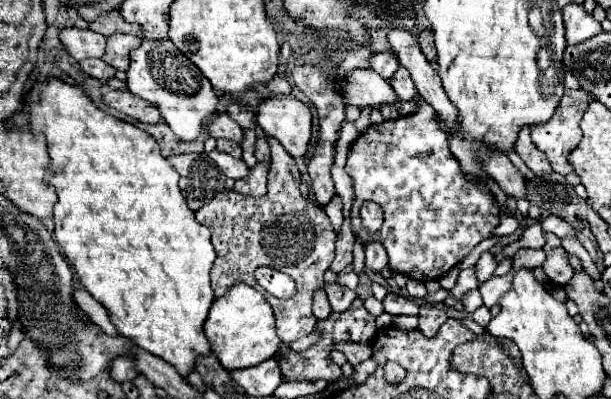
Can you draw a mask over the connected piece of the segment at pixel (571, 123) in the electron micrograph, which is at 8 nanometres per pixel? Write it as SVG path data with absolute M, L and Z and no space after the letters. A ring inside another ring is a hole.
M578 89L578 91L564 91L564 97L552 117L552 121L548 121L548 125L538 125L538 127L532 127L532 143L542 151L546 153L552 169L560 175L570 175L574 169L572 165L568 163L568 153L580 143L580 137L582 137L582 129L580 129L580 119L584 115L584 109L588 107L588 103L592 101L590 93Z

